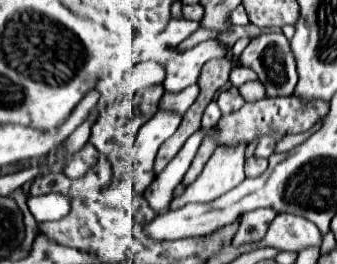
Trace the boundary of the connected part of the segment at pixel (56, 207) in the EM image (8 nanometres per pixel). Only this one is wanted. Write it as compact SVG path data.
M59 193L36 196L27 205L37 222L60 220L71 208L69 198Z

